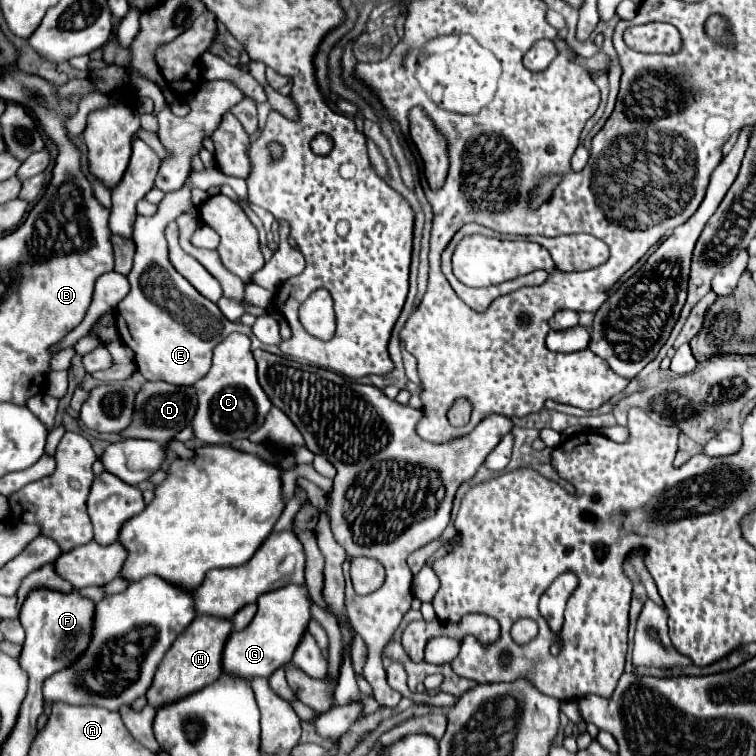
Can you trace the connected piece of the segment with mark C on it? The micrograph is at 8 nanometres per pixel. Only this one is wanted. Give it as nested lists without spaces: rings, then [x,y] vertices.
[[[234,332],[214,348],[210,372],[194,384],[198,392],[198,410],[192,420],[194,434],[204,444],[230,444],[238,438],[248,438],[262,426],[266,414],[272,408],[268,396],[258,384],[256,362],[250,350],[250,338]]]

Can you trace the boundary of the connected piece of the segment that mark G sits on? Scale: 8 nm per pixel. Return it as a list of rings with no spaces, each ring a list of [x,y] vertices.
[[[284,586],[280,590],[262,594],[256,604],[258,604],[258,612],[254,620],[250,622],[246,630],[230,634],[224,648],[224,656],[222,656],[224,672],[242,676],[246,680],[254,676],[268,678],[268,674],[288,664],[312,618],[310,596],[306,586]]]

